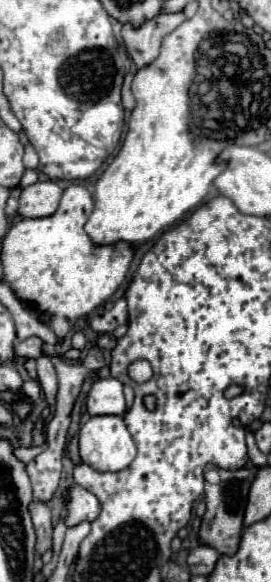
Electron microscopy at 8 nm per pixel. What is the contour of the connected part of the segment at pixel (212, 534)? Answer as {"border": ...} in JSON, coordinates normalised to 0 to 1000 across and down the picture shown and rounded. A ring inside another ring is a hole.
{"border":[[[801,806],[815,830],[779,833],[756,826],[756,864],[764,878],[742,895],[734,909],[734,933],[801,943],[815,954],[860,954],[882,943],[889,930],[889,912],[897,912],[897,888],[904,888],[904,871],[911,871],[911,847],[919,837],[941,823],[941,813],[926,806],[875,806],[875,809],[838,809],[838,806]]]}

